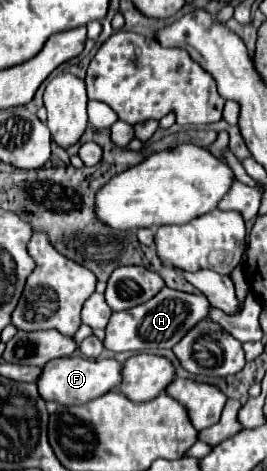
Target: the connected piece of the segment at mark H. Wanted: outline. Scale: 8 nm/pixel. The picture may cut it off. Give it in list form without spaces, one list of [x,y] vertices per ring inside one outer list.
[[[162,288],[154,298],[148,302],[134,306],[130,310],[114,312],[108,326],[106,326],[106,338],[104,348],[112,352],[142,352],[142,350],[164,350],[178,344],[184,334],[196,326],[200,320],[208,318],[210,304],[206,302],[206,296],[202,294],[186,294],[172,288]]]

